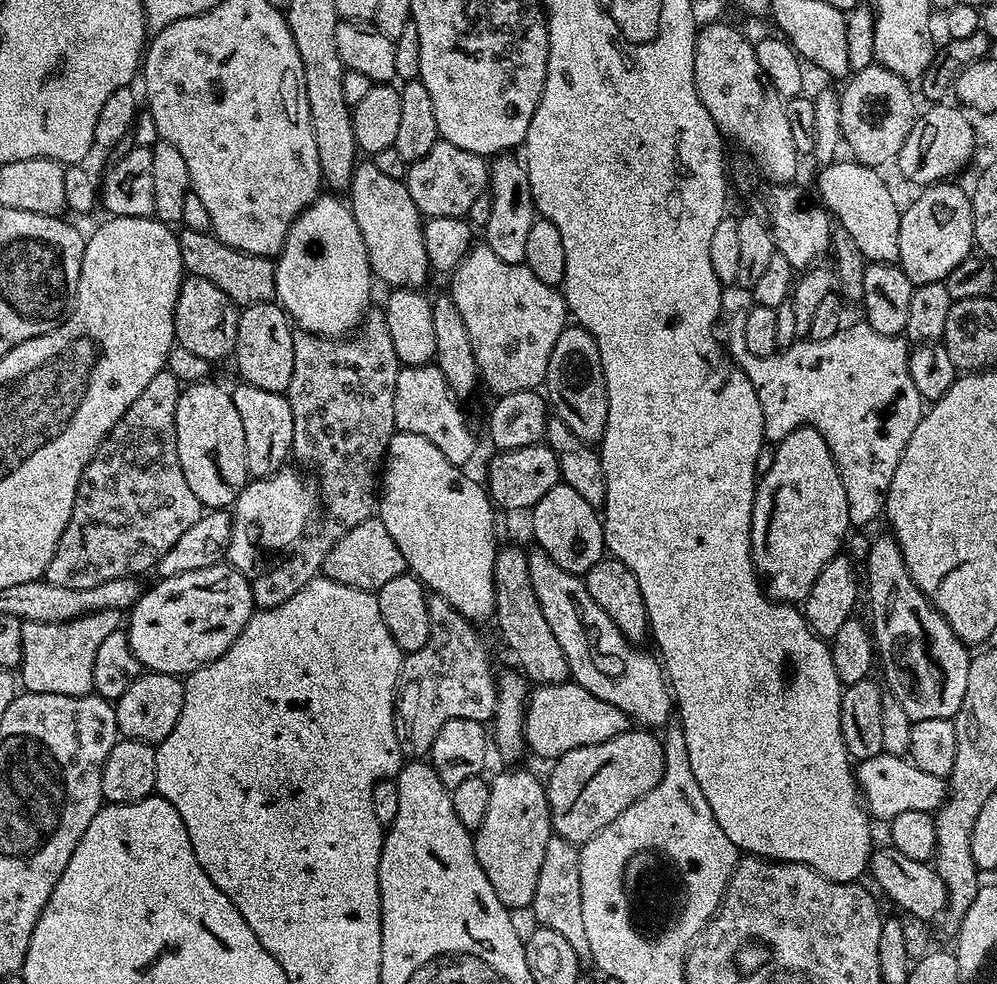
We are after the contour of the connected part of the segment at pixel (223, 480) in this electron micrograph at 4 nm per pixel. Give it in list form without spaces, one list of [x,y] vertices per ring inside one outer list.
[[[205,378],[181,387],[176,411],[178,462],[182,462],[182,474],[186,474],[190,490],[194,490],[194,498],[205,509],[228,510],[250,479],[246,466],[246,433],[242,431],[242,414],[234,406],[231,391],[210,381]]]

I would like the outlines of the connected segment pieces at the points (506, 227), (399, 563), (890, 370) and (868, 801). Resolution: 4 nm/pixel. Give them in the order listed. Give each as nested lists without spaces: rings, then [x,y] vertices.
[[[501,154],[491,161],[490,164],[490,195],[493,210],[490,212],[489,222],[482,229],[490,250],[502,262],[511,264],[523,264],[526,254],[526,238],[530,234],[530,226],[537,219],[536,203],[532,200],[530,190],[530,178],[528,169],[524,167],[515,155]]]
[[[373,518],[354,526],[326,554],[322,575],[334,582],[342,582],[342,586],[354,586],[358,590],[366,590],[373,594],[380,591],[386,582],[405,575],[406,565],[402,558],[402,550],[390,538],[390,530],[378,518]]]
[[[867,322],[859,323],[849,323],[840,328],[834,338],[797,339],[789,348],[781,348],[773,356],[750,354],[750,350],[746,350],[743,327],[736,326],[728,336],[728,344],[726,340],[726,352],[746,374],[750,386],[754,386],[754,394],[758,394],[764,415],[765,441],[782,441],[801,426],[816,428],[822,434],[846,490],[849,525],[853,529],[864,530],[867,524],[874,523],[879,516],[881,519],[890,482],[894,482],[894,470],[898,470],[902,450],[906,442],[910,442],[914,426],[918,426],[920,417],[926,411],[926,401],[918,394],[914,378],[910,378],[909,341],[878,334]]]
[[[883,751],[879,756],[859,761],[855,765],[854,775],[862,803],[873,821],[890,822],[905,810],[935,813],[948,799],[950,784],[945,777],[926,774],[926,770],[918,770],[911,760],[892,756],[889,752]]]

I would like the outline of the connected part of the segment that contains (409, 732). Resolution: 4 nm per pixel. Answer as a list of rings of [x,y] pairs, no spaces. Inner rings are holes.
[[[435,594],[428,597],[430,610],[430,638],[426,638],[426,646],[422,650],[407,653],[400,666],[400,683],[396,685],[396,737],[400,753],[405,758],[424,758],[434,746],[434,738],[438,738],[438,730],[446,726],[446,722],[454,722],[454,718],[470,718],[481,722],[491,721],[496,714],[496,682],[497,673],[492,673],[492,656],[480,637],[475,623],[467,620],[446,598]]]

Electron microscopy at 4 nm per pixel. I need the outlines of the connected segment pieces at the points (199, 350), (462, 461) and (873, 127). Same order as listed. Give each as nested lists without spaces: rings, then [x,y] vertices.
[[[188,276],[180,286],[178,302],[174,310],[174,330],[176,344],[190,350],[190,354],[198,354],[198,358],[209,362],[224,360],[236,351],[238,338],[238,318],[240,308],[218,286],[206,282],[206,278]]]
[[[435,363],[413,368],[401,367],[394,390],[394,418],[397,429],[410,434],[422,434],[422,438],[426,438],[426,442],[434,442],[434,446],[438,446],[438,450],[442,450],[442,454],[446,454],[446,458],[451,464],[464,466],[476,452],[476,436],[468,429],[468,420],[464,417],[463,410],[456,404],[459,404],[457,397],[453,396],[452,391],[448,389],[446,378],[440,373],[440,369],[436,367]]]
[[[872,63],[860,71],[853,71],[847,77],[848,85],[840,92],[840,134],[846,148],[849,148],[851,159],[868,168],[879,169],[880,164],[891,165],[896,159],[906,134],[910,134],[912,125],[918,115],[918,107],[912,101],[909,81],[903,80],[898,74],[886,70],[878,63]]]

